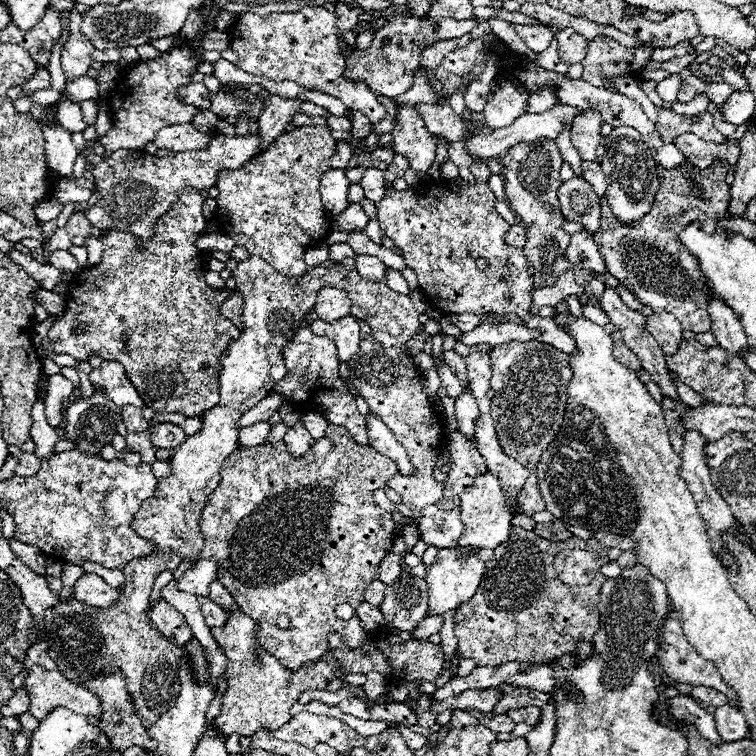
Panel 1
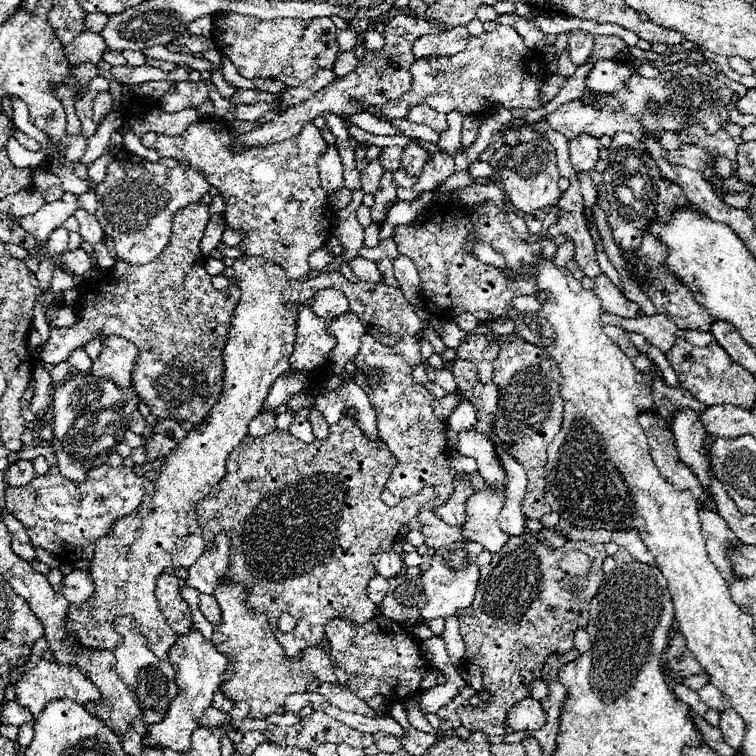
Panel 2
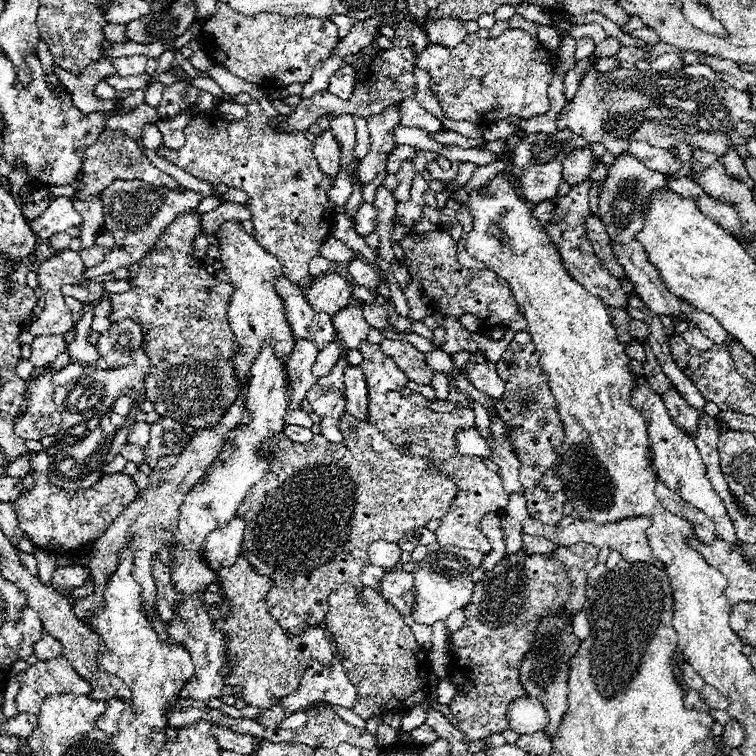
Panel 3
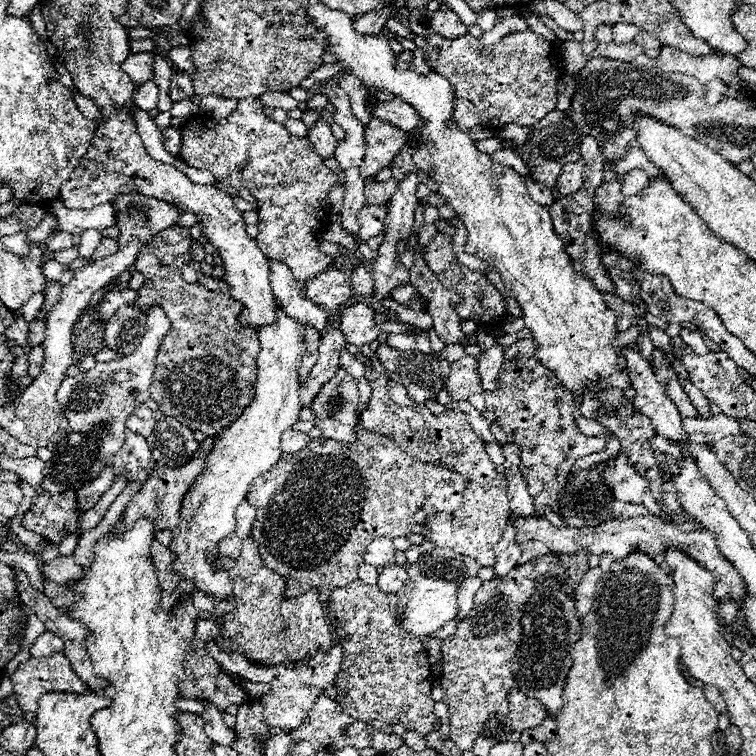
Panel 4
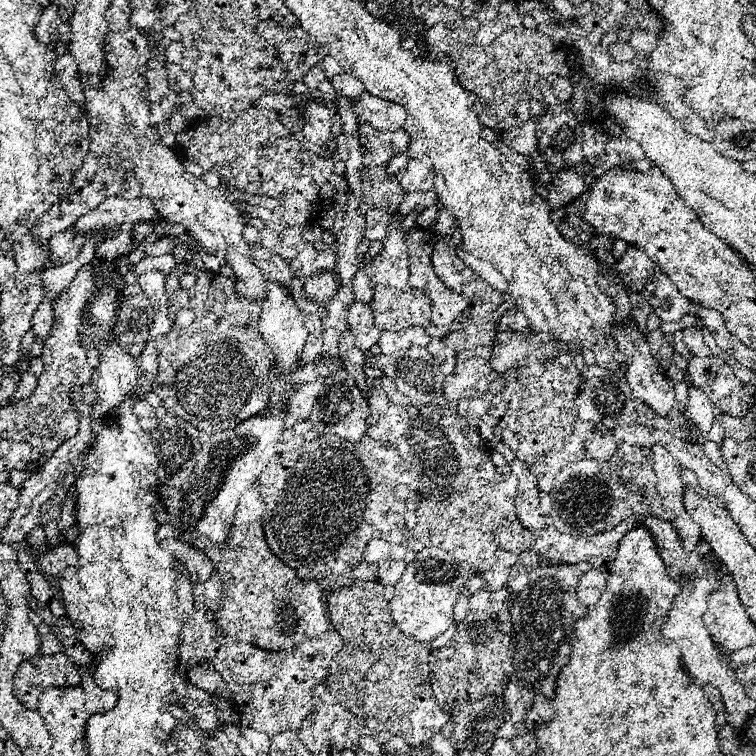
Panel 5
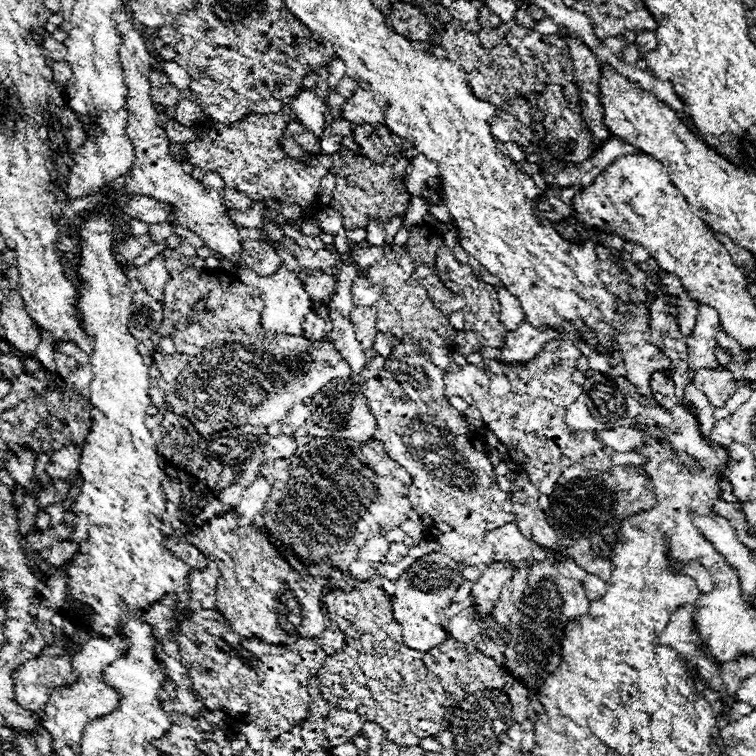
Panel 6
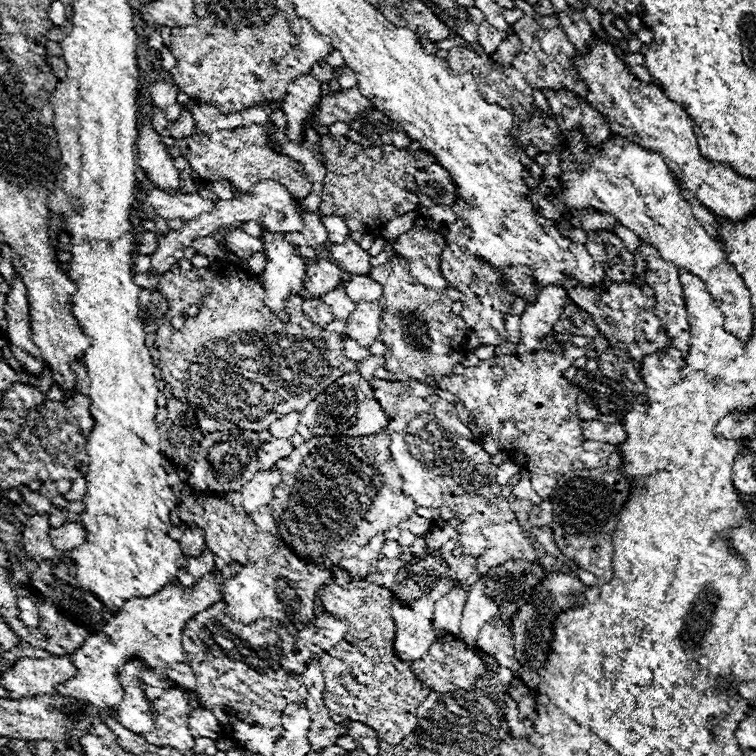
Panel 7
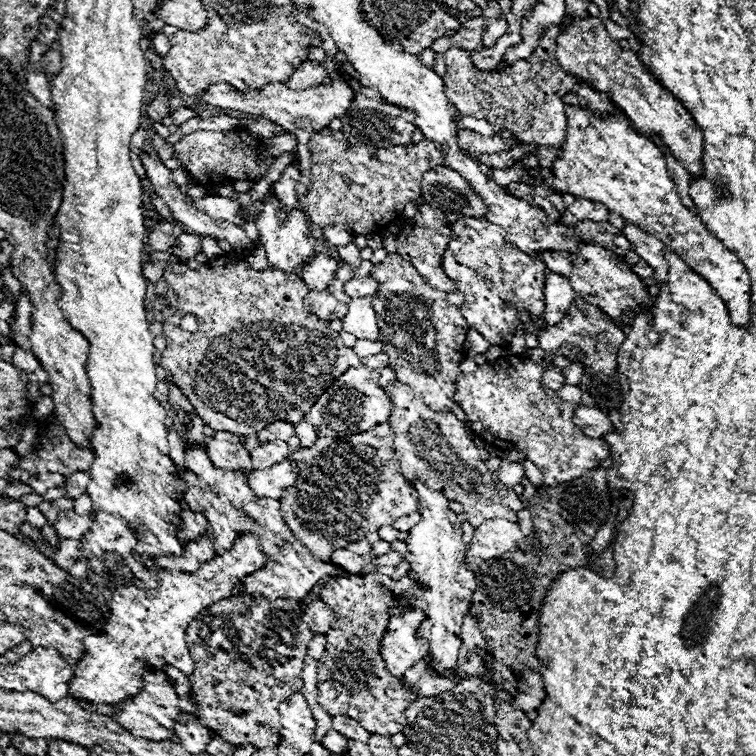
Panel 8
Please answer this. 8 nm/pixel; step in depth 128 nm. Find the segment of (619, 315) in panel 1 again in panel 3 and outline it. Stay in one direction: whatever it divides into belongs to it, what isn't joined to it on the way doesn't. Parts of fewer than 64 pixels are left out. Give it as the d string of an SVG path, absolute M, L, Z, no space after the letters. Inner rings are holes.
M590 180L580 182L580 186L574 186L566 196L558 196L552 198L550 202L542 202L538 206L534 206L532 216L540 222L540 226L552 236L554 244L558 244L558 250L564 258L564 264L568 266L570 274L576 278L576 282L580 282L586 290L590 290L590 294L602 298L602 302L606 302L606 306L620 306L626 308L628 306L628 296L622 292L618 278L614 278L608 270L602 268L602 264L598 262L590 240L586 236L586 228L584 228L584 220L590 214L588 210L588 188L590 188Z

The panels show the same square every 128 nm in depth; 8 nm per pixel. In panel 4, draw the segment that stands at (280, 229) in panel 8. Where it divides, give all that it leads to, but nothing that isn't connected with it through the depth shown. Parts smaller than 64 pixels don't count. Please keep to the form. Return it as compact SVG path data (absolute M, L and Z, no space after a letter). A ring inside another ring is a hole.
M278 310L278 322L272 326L262 326L258 330L260 354L256 358L256 392L254 400L246 410L218 436L212 452L206 458L204 470L198 474L196 482L188 488L182 508L180 508L180 526L172 532L170 550L176 556L172 570L190 580L195 590L206 592L212 600L222 600L232 594L234 580L228 574L216 574L212 560L216 558L216 544L234 532L234 510L246 498L248 486L254 478L268 472L282 456L280 438L282 432L292 428L298 420L300 404L300 376L298 368L304 356L304 328L282 310Z

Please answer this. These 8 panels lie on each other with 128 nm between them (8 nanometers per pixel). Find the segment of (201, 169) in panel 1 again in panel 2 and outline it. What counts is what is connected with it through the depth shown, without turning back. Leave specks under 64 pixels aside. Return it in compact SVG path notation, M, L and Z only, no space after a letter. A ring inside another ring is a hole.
M398 14L394 16L388 24L386 24L386 30L384 30L384 48L382 50L366 50L364 56L358 60L354 72L342 76L342 78L336 78L332 84L324 86L322 90L318 90L310 100L302 102L300 106L294 106L290 110L286 110L284 114L276 116L272 122L252 130L252 132L244 132L240 136L236 136L234 144L230 146L230 150L234 154L242 152L242 150L250 150L250 148L266 148L274 142L282 142L290 136L296 136L304 124L308 124L310 120L322 116L324 112L332 112L332 114L354 114L354 112L364 112L364 108L368 104L372 106L382 106L384 102L388 100L396 100L400 98L404 92L410 90L410 84L412 84L412 76L410 76L410 66L414 64L414 54L412 54L412 44L424 36L424 34L440 34L444 32L446 26L440 24L440 22L430 22L430 20L424 20L424 18L412 18L412 16L404 16L404 14ZM348 98L356 98L356 102L348 100ZM126 154L126 158L108 164L108 174L96 188L98 208L94 218L114 238L118 258L130 264L148 264L166 248L174 214L198 202L208 190L206 176L192 170L184 160L160 158L158 162L148 162L142 156Z

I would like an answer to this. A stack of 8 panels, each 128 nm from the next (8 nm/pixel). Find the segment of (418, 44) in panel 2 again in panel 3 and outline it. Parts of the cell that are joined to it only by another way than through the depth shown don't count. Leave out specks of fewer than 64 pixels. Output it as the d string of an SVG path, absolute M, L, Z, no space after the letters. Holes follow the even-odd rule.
M422 18L422 24L420 24L424 30L426 30L428 44L440 44L440 46L446 46L446 48L452 48L452 46L458 46L468 30L464 28L462 22L458 20L436 20L436 22L430 22L426 18Z

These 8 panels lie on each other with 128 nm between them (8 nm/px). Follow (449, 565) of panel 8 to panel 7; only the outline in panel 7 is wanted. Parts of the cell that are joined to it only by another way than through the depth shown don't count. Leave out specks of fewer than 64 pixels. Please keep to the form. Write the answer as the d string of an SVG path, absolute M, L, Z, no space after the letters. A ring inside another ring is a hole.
M456 584L454 590L450 590L444 598L440 598L436 602L434 630L438 632L438 638L458 632L458 624L460 624L464 602L466 602L466 594L468 594L468 586L462 588L460 584Z

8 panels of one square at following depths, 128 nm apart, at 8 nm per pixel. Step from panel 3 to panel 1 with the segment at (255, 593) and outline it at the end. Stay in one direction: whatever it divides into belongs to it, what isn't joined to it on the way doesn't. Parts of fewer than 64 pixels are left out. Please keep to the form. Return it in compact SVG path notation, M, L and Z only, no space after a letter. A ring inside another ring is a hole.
M240 610L228 612L228 614L230 614L230 618L228 618L226 626L211 628L213 638L228 658L226 672L220 676L226 690L222 694L222 712L214 724L218 736L224 736L224 738L228 738L232 734L252 736L254 730L260 730L260 728L276 732L282 724L286 724L292 718L290 708L300 698L300 694L306 690L336 692L338 688L344 688L354 698L362 698L364 702L368 702L362 686L352 686L352 684L336 678L332 666L322 660L308 662L308 664L304 664L304 668L296 668L296 670L284 668L270 652L266 652L264 646L260 646L256 642L256 638L254 638L256 622L250 620L250 616L246 616Z

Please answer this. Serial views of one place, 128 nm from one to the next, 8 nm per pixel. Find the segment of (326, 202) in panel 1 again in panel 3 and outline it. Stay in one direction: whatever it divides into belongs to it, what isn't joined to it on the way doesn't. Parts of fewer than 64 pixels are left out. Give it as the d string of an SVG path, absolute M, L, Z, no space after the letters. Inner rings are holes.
M324 130L318 136L318 140L314 144L314 154L316 154L316 162L318 162L320 170L328 178L336 178L338 166L340 166L340 146L338 146L336 138L332 136L332 132Z

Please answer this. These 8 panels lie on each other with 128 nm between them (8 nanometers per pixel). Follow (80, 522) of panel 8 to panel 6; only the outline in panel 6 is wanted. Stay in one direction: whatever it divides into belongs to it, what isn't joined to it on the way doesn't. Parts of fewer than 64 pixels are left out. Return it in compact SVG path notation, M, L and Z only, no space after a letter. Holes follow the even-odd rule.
M66 540L66 542L56 542L52 544L50 548L44 548L40 552L42 560L46 564L52 564L52 566L64 566L70 558L74 558L74 554L78 552L78 546L72 542L72 540Z

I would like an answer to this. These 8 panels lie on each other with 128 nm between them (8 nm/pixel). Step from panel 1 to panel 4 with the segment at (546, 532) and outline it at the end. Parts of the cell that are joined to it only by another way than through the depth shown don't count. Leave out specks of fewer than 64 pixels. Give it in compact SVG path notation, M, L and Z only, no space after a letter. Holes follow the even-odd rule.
M528 540L528 542L522 544L522 556L520 556L518 564L526 564L528 560L534 560L534 558L546 556L546 554L550 554L548 546L544 546L542 542L532 542L532 540Z

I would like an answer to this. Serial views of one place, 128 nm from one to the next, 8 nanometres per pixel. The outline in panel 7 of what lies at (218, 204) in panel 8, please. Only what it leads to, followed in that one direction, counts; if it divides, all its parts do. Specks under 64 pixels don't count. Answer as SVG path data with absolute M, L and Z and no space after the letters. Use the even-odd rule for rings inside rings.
M152 188L144 200L144 214L148 220L154 220L156 216L160 216L164 220L180 218L180 220L188 222L188 220L194 220L198 214L210 212L210 210L214 210L214 202L204 200L198 194L174 194L174 196L170 196L162 190Z

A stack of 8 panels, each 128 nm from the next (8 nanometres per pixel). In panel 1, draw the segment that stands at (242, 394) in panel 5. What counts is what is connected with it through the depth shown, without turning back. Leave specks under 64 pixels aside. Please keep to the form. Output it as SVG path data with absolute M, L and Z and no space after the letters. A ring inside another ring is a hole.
M184 188L170 212L158 218L156 232L146 244L142 244L134 234L104 230L104 236L100 236L104 244L100 264L86 268L72 278L66 294L66 310L48 330L52 348L58 354L68 354L76 360L88 360L98 354L104 360L120 362L140 398L154 412L182 412L186 416L200 416L212 408L218 402L220 392L220 362L228 352L228 346L240 336L238 328L234 328L228 318L218 314L218 306L232 294L232 290L214 290L204 282L204 258L196 248L196 240L202 236L206 226L202 202L204 198L198 190ZM80 324L86 324L86 334L74 333ZM124 332L128 332L126 342L122 340Z

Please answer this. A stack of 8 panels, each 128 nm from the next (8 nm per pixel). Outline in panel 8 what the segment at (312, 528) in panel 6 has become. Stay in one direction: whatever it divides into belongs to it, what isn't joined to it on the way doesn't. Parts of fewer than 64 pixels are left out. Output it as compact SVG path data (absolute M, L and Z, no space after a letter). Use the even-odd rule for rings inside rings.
M376 426L374 430L362 432L358 436L346 436L346 438L318 438L310 448L300 448L288 456L290 462L298 464L300 478L294 482L294 486L290 486L288 490L282 492L280 512L282 512L284 522L296 536L296 540L302 542L314 554L314 558L318 558L322 562L330 562L330 556L334 554L334 550L348 548L352 542L362 540L368 534L378 532L378 528L388 526L394 520L418 510L418 502L412 496L410 484L400 474L400 464L396 460L394 448L392 448L392 440L394 440L392 428L390 428L390 454L388 454L388 444L384 444L382 428ZM342 458L344 460L358 458L364 464L346 464L346 462L342 462Z

